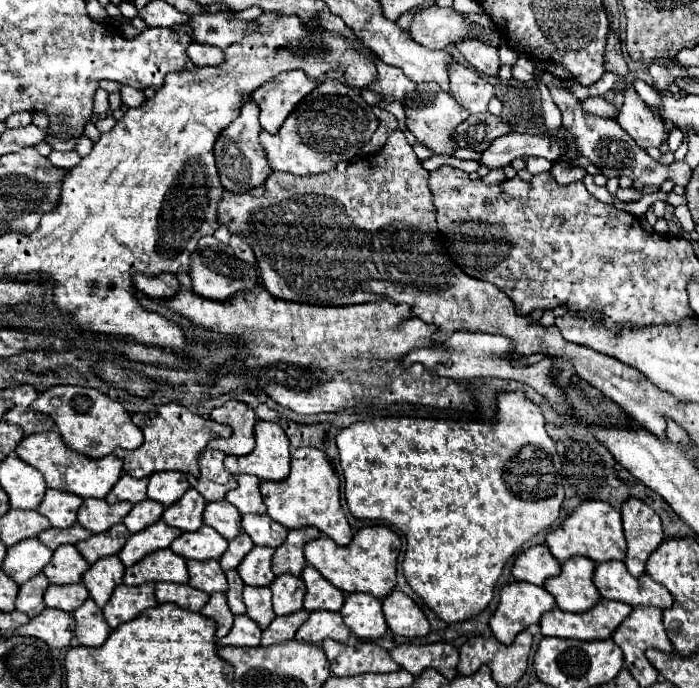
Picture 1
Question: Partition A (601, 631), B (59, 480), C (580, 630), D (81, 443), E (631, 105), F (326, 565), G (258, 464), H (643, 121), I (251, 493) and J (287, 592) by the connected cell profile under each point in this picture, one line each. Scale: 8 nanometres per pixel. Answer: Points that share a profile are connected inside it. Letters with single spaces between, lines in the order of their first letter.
A C
B
D
E H
F
G
I
J

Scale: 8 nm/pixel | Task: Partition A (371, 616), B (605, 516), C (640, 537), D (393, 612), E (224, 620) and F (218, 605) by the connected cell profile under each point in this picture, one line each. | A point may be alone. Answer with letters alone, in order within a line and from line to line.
A
B
C
D
E F

